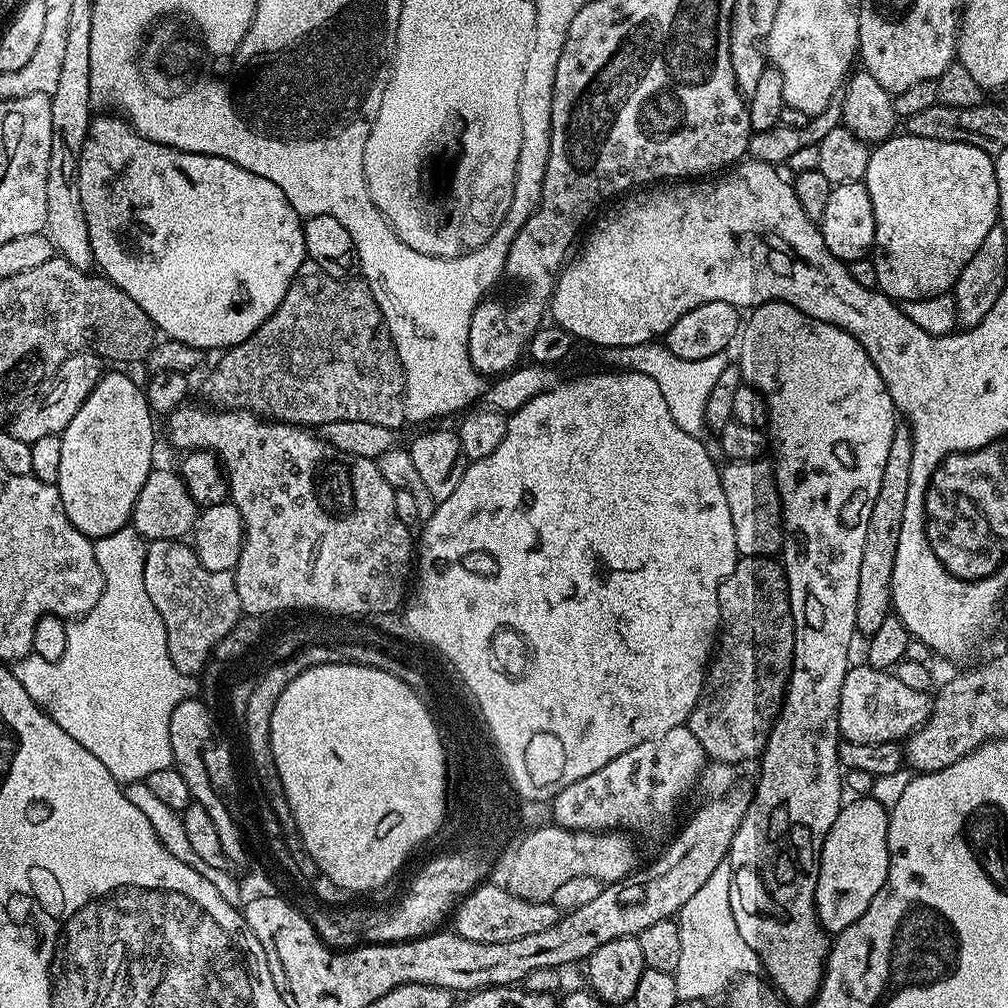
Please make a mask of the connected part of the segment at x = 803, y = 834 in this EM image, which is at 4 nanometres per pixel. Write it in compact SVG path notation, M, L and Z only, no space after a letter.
M771 300L769 304L761 304L760 307L751 309L749 316L752 317L749 320L747 317L742 328L742 335L738 340L738 345L740 344L738 363L741 377L747 383L753 384L764 395L768 403L767 431L772 439L770 452L771 455L776 455L776 460L774 459L776 485L780 495L780 505L784 511L782 567L788 576L788 593L792 599L790 608L794 618L794 658L792 659L792 673L788 675L788 690L784 693L784 704L780 707L772 729L768 732L764 754L759 761L759 764L761 763L760 785L758 783L755 785L752 801L746 810L746 818L742 818L742 826L738 826L738 834L734 834L734 842L728 851L726 862L732 868L730 910L734 914L734 922L738 922L738 934L742 934L742 942L746 942L746 946L750 946L750 950L756 955L759 967L762 966L768 971L767 979L775 991L789 1005L804 1004L804 1006L808 1006L811 1005L820 989L820 980L824 977L824 962L828 958L830 947L829 933L821 928L820 919L816 917L816 869L826 834L830 830L830 826L834 826L834 818L838 818L842 801L846 796L840 763L839 747L842 737L838 726L838 702L842 692L842 682L850 667L848 647L852 644L852 636L857 635L858 570L862 567L862 546L866 542L866 522L870 522L870 510L874 506L874 498L878 498L878 485L882 482L882 469L886 466L886 457L890 455L890 438L894 438L898 413L886 390L886 382L882 382L882 374L878 374L878 370L874 366L874 362L870 362L866 350L862 350L862 346L855 338L846 334L846 330L810 318L806 314L802 314L802 310L777 300Z

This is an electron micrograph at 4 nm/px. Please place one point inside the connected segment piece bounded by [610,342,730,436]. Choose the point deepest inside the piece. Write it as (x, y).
(685, 382)

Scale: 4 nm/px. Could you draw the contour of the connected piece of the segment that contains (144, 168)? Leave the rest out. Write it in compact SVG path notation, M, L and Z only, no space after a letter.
M97 115L88 127L86 142L80 155L78 182L82 190L82 214L86 214L86 226L90 230L90 248L95 267L105 280L130 294L130 298L134 298L134 302L138 302L138 306L146 310L152 323L169 340L181 340L201 350L207 348L227 350L238 342L246 342L246 338L250 338L250 334L254 334L254 330L258 330L258 326L262 326L262 322L266 322L266 318L270 318L270 314L278 310L282 298L286 298L286 290L296 279L300 267L304 265L306 253L302 218L294 210L294 206L290 206L279 184L270 182L270 178L258 178L258 174L250 174L250 170L242 170L242 166L234 166L234 162L226 158L183 152L147 140L127 119L119 115Z

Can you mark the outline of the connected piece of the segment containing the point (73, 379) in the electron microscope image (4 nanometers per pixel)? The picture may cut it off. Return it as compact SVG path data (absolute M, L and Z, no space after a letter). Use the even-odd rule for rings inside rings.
M75 352L47 381L48 393L39 399L33 398L17 410L7 425L7 432L14 434L14 438L22 438L22 442L33 444L38 438L60 436L70 426L70 418L78 414L78 406L86 402L86 398L101 383L100 375L106 367L105 361L94 352ZM40 400L40 401L39 401Z

